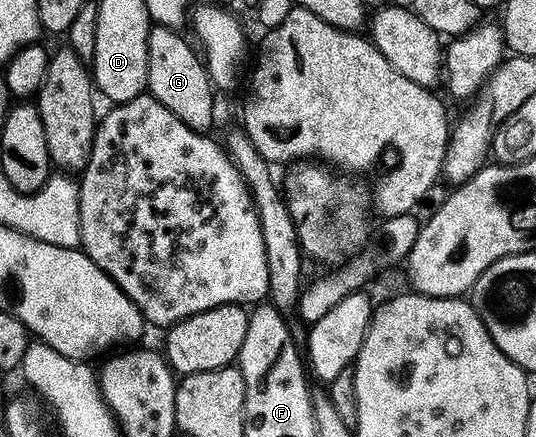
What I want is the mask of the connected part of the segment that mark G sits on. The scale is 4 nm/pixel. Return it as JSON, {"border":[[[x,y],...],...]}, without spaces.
{"border":[[[153,25],[149,30],[147,93],[170,108],[170,112],[174,112],[174,116],[178,116],[178,120],[191,130],[208,132],[216,114],[216,98],[212,95],[214,85],[197,47],[191,42],[192,47],[180,33],[179,29],[171,26]]]}

